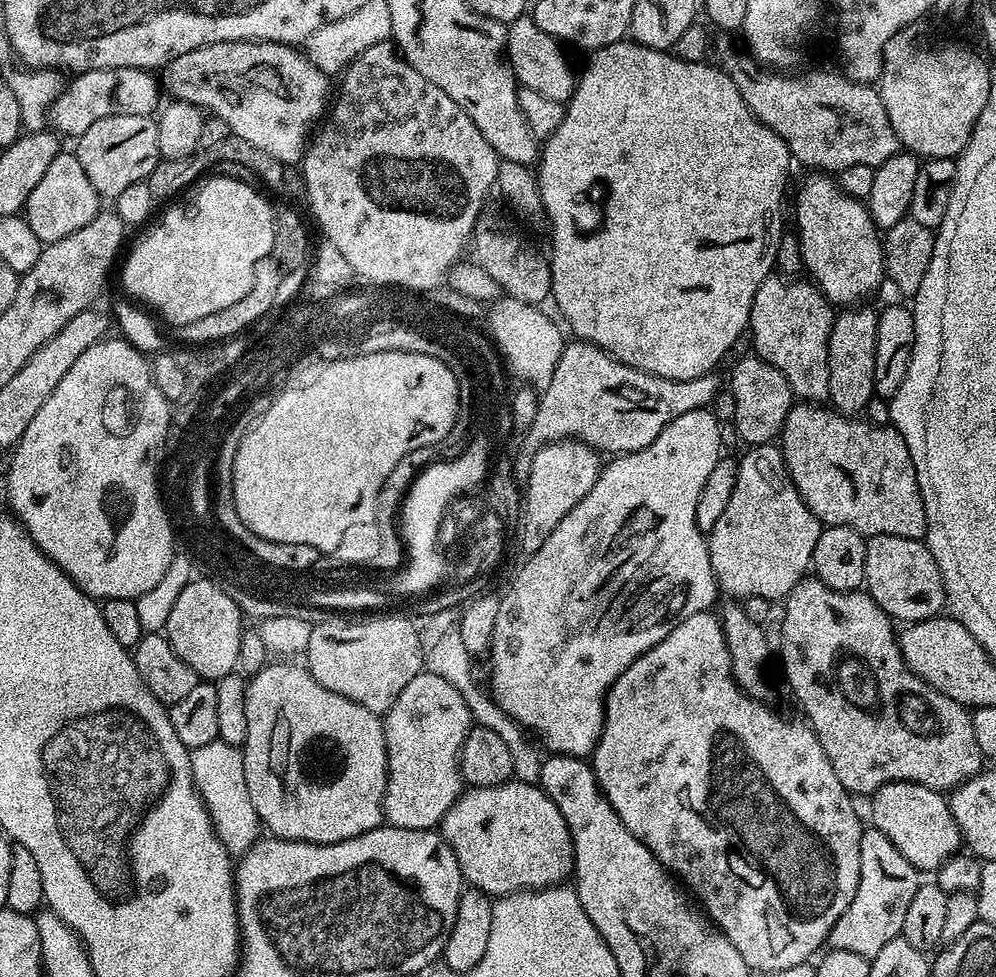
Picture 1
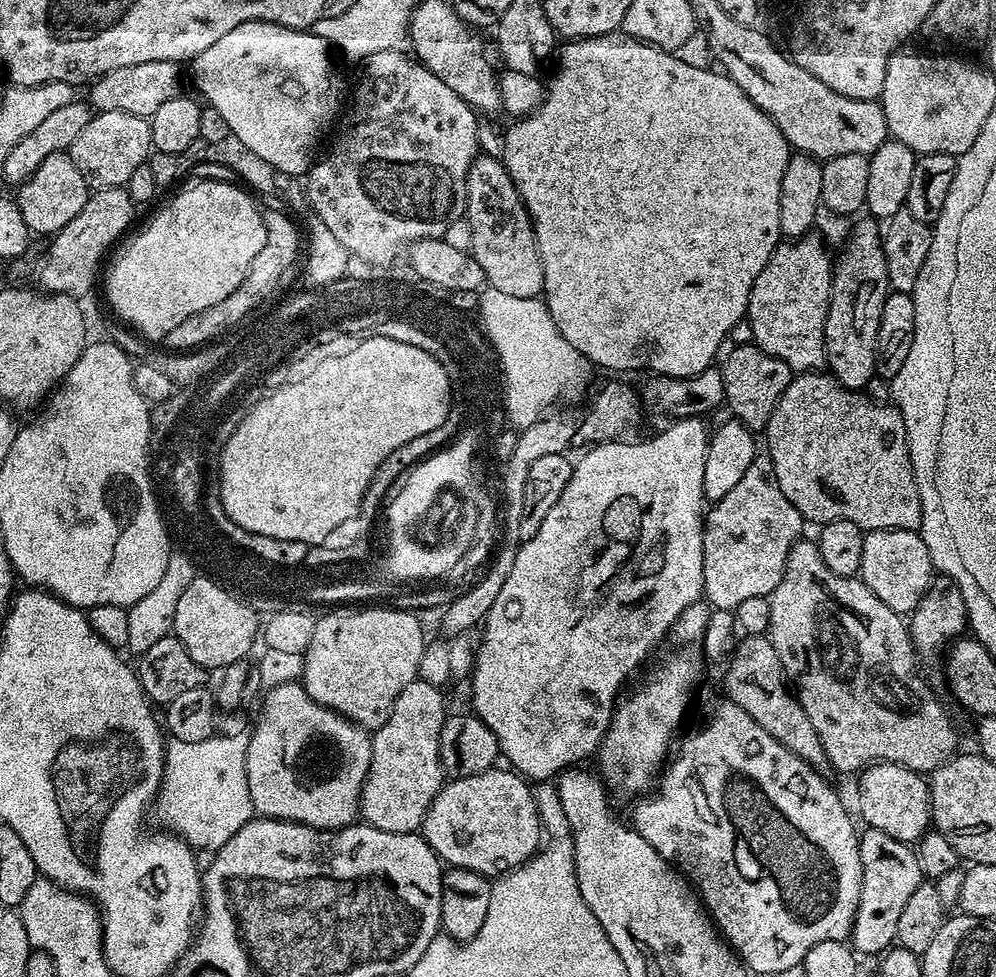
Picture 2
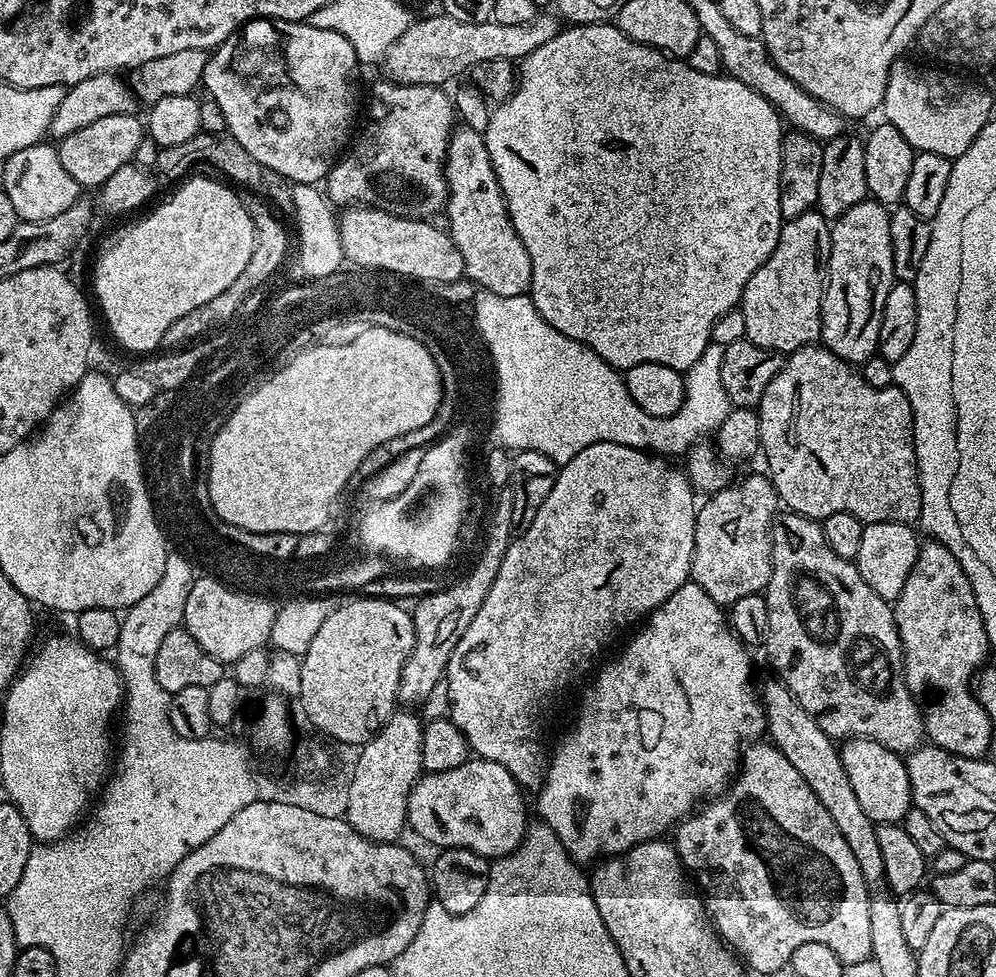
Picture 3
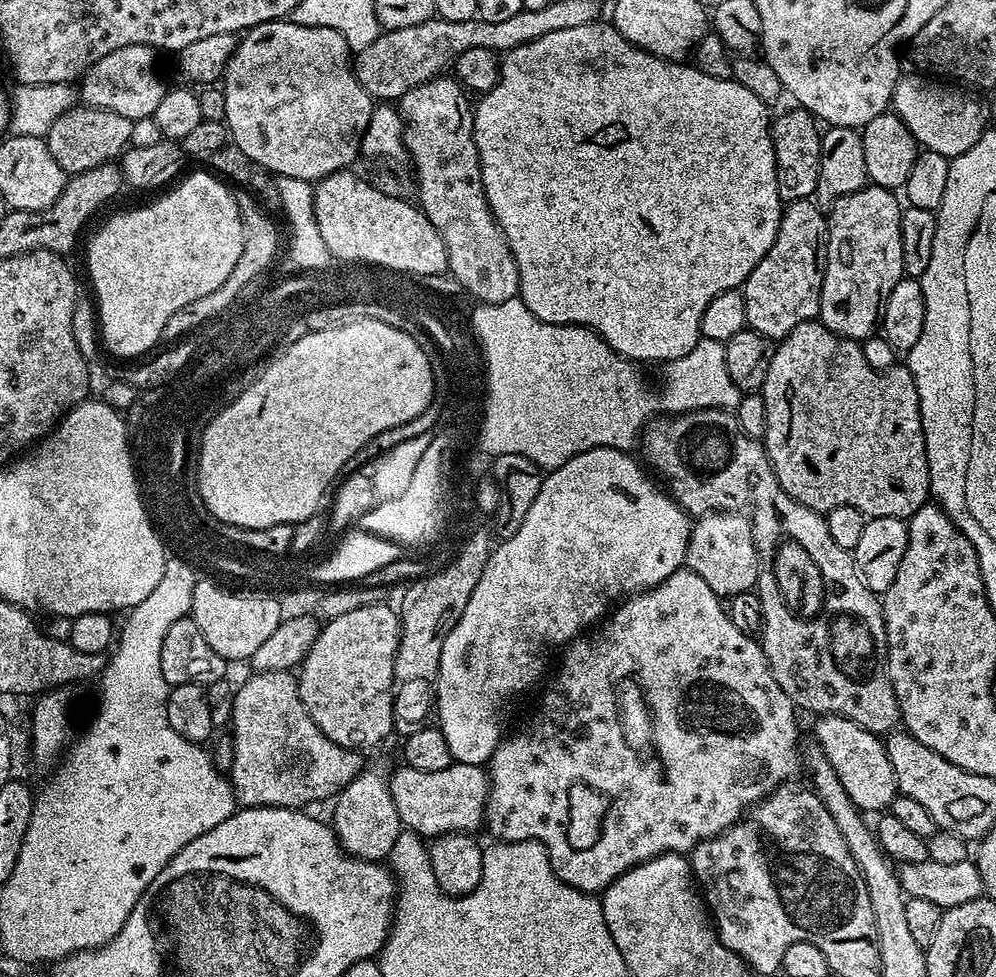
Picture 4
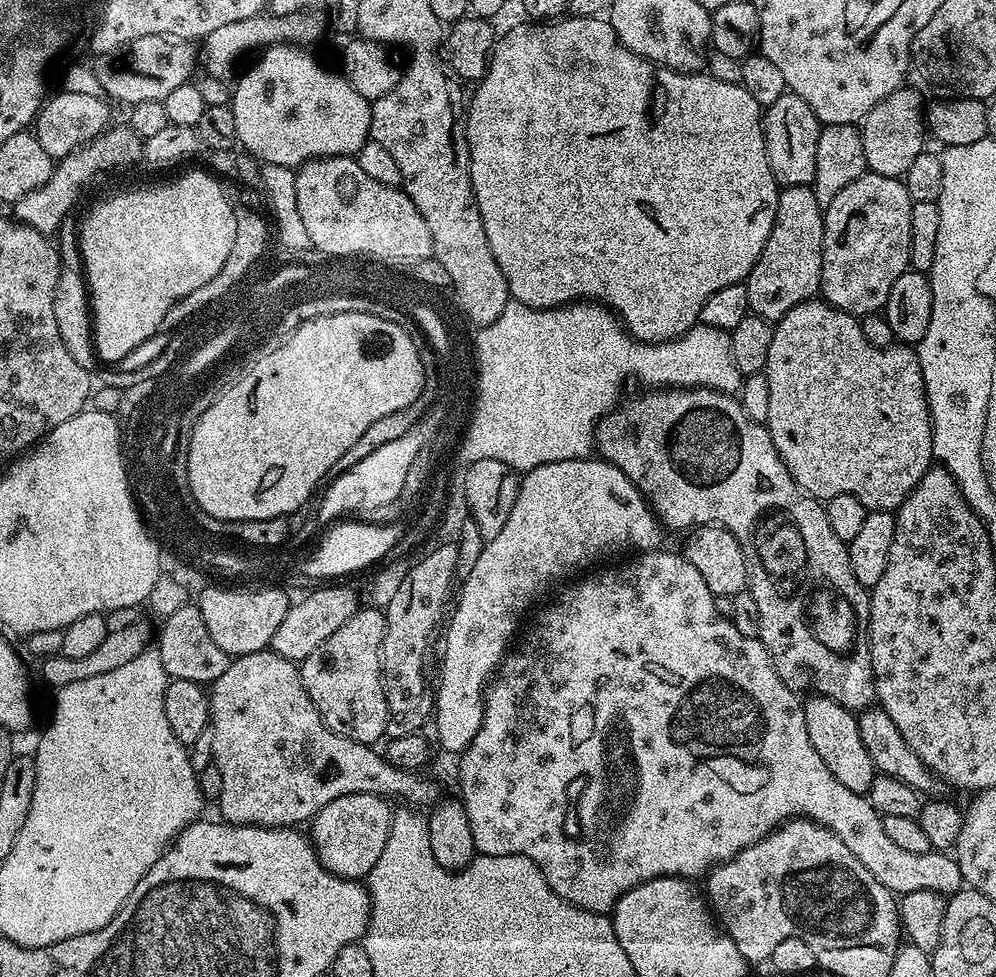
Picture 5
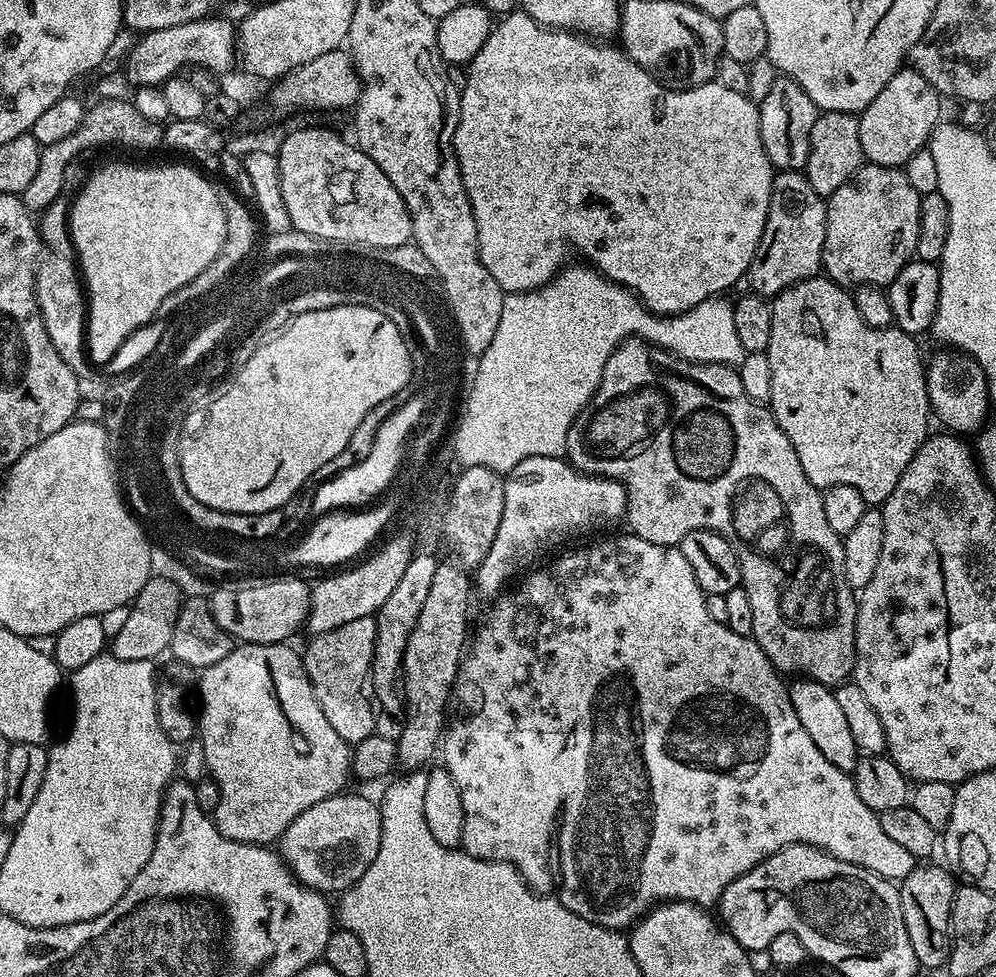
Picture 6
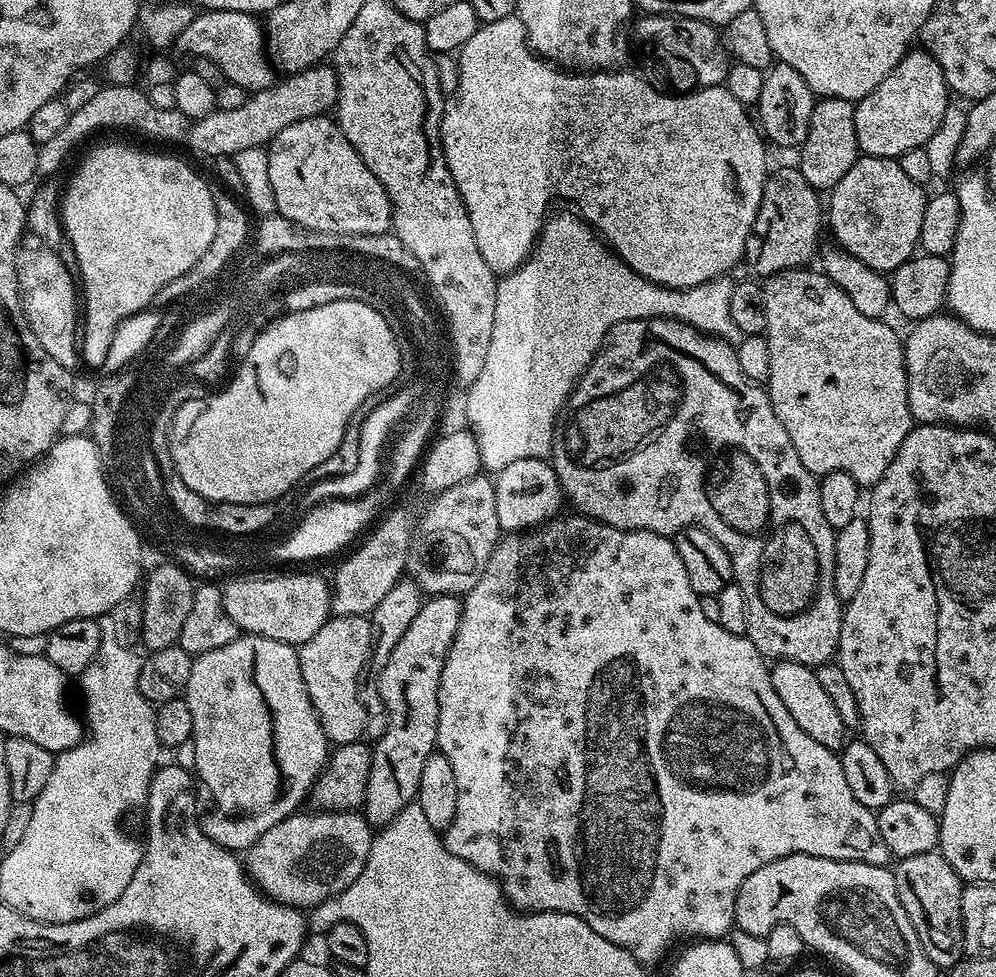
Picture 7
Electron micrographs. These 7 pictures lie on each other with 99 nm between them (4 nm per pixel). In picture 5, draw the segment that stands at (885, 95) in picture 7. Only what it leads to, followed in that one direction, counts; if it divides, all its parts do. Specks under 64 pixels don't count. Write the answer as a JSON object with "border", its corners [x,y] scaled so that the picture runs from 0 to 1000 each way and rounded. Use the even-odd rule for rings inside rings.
{"border":[[[905,88],[898,92],[865,124],[867,136],[867,157],[871,167],[870,175],[881,176],[887,180],[906,182],[910,174],[918,167],[918,162],[929,155],[928,139],[930,143],[930,111],[924,107],[924,98],[913,88]]]}

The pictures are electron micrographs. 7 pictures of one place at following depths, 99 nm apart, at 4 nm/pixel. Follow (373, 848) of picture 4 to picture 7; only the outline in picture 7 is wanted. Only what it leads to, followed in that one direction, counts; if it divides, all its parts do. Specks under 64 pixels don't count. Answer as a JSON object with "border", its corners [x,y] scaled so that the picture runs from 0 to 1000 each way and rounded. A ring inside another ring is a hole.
{"border":[[[298,830],[279,845],[271,845],[255,866],[247,869],[249,900],[272,921],[290,925],[292,929],[312,931],[335,915],[347,911],[371,874],[374,844],[360,830]]]}

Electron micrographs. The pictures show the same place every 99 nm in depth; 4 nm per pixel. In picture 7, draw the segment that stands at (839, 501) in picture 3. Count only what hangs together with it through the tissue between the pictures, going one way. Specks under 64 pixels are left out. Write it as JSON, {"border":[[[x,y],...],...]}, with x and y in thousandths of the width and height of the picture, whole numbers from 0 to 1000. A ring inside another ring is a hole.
{"border":[[[814,273],[794,274],[770,284],[765,294],[769,301],[769,345],[772,352],[773,377],[769,390],[769,400],[777,416],[777,424],[781,424],[781,432],[789,436],[789,444],[793,444],[793,452],[797,452],[797,461],[801,461],[801,469],[805,469],[805,477],[813,481],[815,486],[822,489],[834,483],[848,483],[865,497],[874,497],[883,493],[886,485],[898,473],[906,452],[915,444],[918,431],[914,411],[912,410],[912,387],[910,371],[908,369],[908,348],[894,333],[888,332],[887,327],[869,325],[864,321],[857,309],[849,305],[849,301],[826,277],[814,278]]]}

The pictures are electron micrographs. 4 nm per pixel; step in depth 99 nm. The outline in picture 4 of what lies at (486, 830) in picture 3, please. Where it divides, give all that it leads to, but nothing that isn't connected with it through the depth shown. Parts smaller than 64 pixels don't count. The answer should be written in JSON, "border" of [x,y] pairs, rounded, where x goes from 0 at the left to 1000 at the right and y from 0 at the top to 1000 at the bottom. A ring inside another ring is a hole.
{"border":[[[455,780],[448,788],[416,788],[402,784],[395,794],[389,795],[390,808],[396,817],[403,844],[409,851],[423,858],[446,856],[449,852],[477,853],[478,846],[486,843],[486,826],[490,820],[490,791],[480,782],[460,782]]]}

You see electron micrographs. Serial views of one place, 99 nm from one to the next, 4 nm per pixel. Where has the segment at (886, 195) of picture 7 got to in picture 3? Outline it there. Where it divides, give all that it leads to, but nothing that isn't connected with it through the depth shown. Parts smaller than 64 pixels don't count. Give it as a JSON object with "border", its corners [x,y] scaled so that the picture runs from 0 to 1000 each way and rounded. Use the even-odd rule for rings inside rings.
{"border":[[[870,204],[853,211],[834,230],[835,247],[831,265],[831,285],[827,289],[827,304],[823,314],[823,348],[850,373],[865,375],[874,364],[881,363],[884,351],[882,338],[886,334],[886,313],[890,313],[890,301],[894,301],[900,287],[898,280],[898,260],[894,252],[894,217],[881,205]]]}

